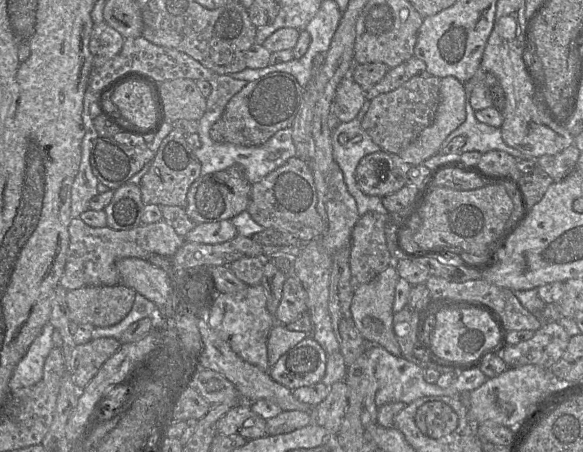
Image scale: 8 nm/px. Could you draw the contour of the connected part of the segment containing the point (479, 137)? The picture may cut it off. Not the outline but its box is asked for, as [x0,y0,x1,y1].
[443,79,538,161]

